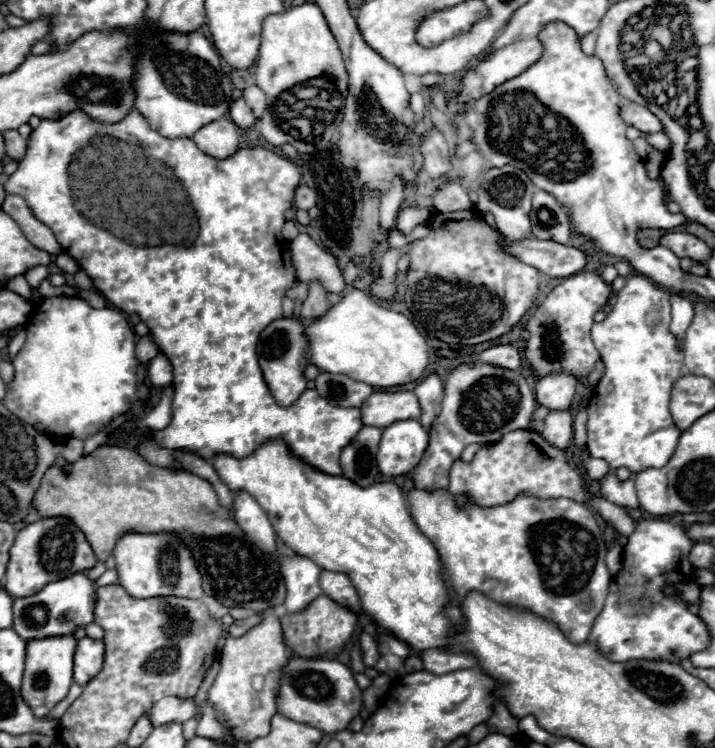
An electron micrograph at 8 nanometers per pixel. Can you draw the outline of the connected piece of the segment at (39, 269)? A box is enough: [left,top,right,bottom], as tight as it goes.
[24,266,48,288]

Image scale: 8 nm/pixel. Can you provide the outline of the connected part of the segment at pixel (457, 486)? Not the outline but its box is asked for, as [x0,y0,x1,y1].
[450,430,590,508]

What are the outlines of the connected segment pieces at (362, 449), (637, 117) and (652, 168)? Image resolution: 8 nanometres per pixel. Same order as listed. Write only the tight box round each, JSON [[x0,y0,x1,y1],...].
[[340,426,382,486],[622,102,664,134],[646,150,664,178]]

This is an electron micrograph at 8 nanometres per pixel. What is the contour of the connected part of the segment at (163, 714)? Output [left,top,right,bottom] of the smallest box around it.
[150,696,196,726]

